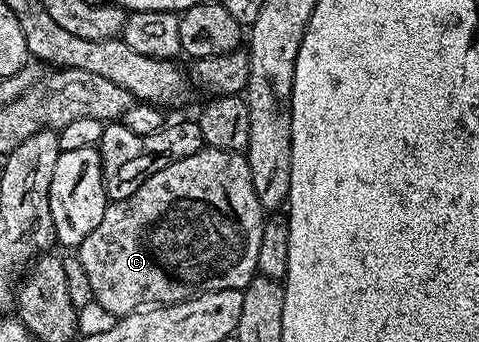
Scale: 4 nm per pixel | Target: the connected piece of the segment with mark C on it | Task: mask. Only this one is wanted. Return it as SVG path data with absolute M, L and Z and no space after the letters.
M202 148L199 152L195 152L195 156L183 156L183 160L175 160L171 164L167 164L167 168L159 168L159 172L144 178L135 188L135 192L131 192L131 196L127 196L123 201L110 201L106 205L103 220L99 220L95 232L91 232L91 236L87 236L87 240L83 240L75 257L83 264L83 269L87 271L87 277L91 280L93 301L103 304L103 308L107 308L107 312L124 316L148 307L150 304L182 302L208 290L244 290L257 274L259 240L263 240L266 217L266 211L262 210L259 204L259 196L255 196L255 184L251 184L251 168L247 164L244 153L236 150Z

